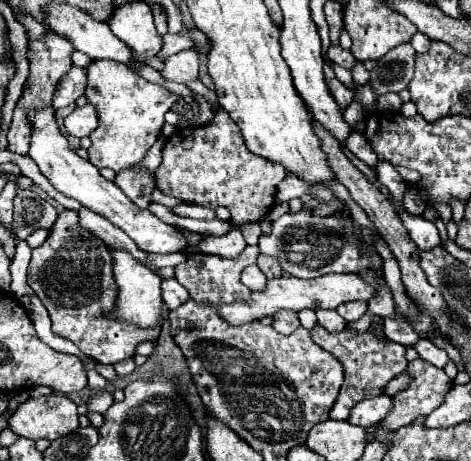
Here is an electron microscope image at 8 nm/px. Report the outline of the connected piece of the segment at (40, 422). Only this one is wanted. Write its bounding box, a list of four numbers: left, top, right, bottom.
[9,394,77,440]

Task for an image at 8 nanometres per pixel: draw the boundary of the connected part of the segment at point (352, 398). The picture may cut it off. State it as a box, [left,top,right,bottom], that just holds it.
[311,316,409,420]

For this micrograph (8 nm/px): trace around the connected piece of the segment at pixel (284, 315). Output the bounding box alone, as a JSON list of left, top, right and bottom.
[271,310,299,334]

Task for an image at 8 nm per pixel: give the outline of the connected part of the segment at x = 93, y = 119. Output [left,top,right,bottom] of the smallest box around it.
[65,104,99,138]

